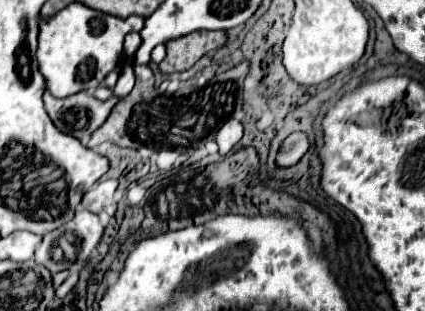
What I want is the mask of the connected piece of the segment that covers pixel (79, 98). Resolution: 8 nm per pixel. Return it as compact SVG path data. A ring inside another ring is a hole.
M48 91L44 95L46 111L52 123L62 133L76 137L84 145L88 143L90 135L108 119L116 101L118 97L112 97L102 103L94 99L88 91L82 91L82 95L72 95L68 99L56 99Z

